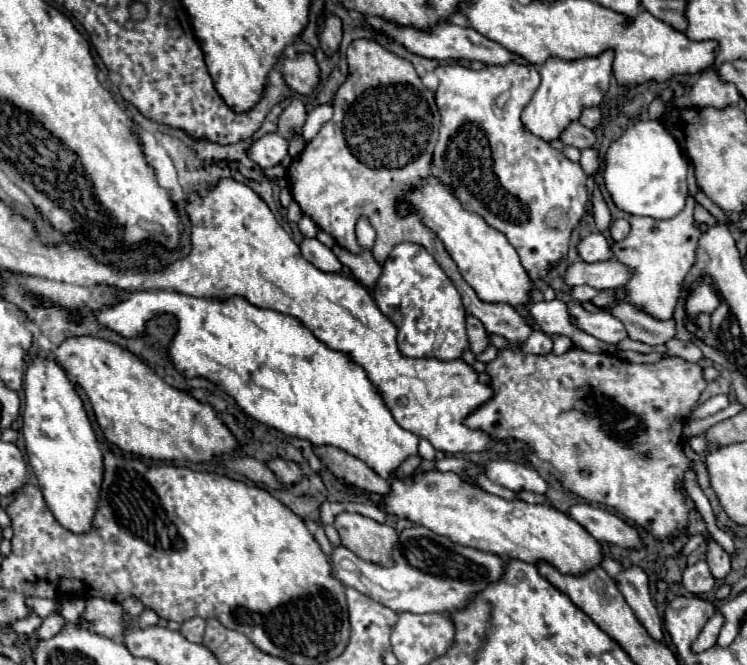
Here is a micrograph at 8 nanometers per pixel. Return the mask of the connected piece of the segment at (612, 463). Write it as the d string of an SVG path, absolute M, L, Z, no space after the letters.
M503 349L501 355L487 363L487 373L493 377L491 381L491 387L495 391L493 399L485 405L481 405L475 413L471 413L467 419L465 419L465 425L471 427L471 429L483 429L485 433L489 433L491 437L495 439L507 439L507 437L515 437L515 439L521 439L525 445L531 447L533 455L537 455L539 459L545 459L549 461L559 473L563 473L563 479L561 483L573 491L575 495L587 499L587 501L593 501L593 503L603 503L603 505L609 505L609 507L615 507L621 515L633 519L637 525L641 525L643 529L651 531L655 537L661 537L661 539L667 539L673 531L685 531L687 527L687 515L689 511L693 509L693 501L687 499L683 493L679 493L675 489L675 481L681 479L683 481L683 473L685 469L689 467L687 463L687 457L683 453L683 447L681 447L681 431L683 431L683 425L691 413L691 409L697 405L703 389L707 387L707 381L703 379L703 369L701 365L697 363L689 363L685 359L679 359L679 357L665 357L657 363L645 363L645 365L635 365L635 363L627 363L625 359L619 359L617 355L611 355L611 353L601 353L601 355L595 355L595 353L587 353L583 349L569 349L567 353L563 355L523 355L521 351L513 351L513 349Z

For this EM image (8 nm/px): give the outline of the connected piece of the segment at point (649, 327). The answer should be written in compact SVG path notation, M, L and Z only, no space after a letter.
M585 301L581 305L589 313L607 311L607 313L615 315L617 319L621 319L633 341L643 341L643 343L649 343L649 345L663 345L669 339L673 339L675 333L677 333L673 319L657 321L655 317L649 317L649 313L645 313L645 309L637 309L637 305L629 305L629 303L623 303L623 301L617 303L615 307L597 307L591 301Z

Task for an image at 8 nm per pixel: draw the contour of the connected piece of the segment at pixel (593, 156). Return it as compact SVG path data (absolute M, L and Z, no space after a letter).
M583 149L579 163L581 163L583 171L585 171L589 177L593 177L593 175L599 171L599 165L601 165L599 151L597 151L597 149Z

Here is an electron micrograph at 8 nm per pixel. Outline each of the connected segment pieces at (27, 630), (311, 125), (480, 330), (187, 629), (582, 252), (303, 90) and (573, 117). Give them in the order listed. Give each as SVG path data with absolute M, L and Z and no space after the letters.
M29 615L27 619L21 619L21 621L15 621L15 623L11 623L11 629L17 633L17 635L31 635L37 627L41 625L41 619L39 617L33 617L33 615Z
M325 103L325 105L315 107L309 113L309 117L305 121L305 127L303 127L303 139L305 139L305 143L309 143L317 135L317 131L321 129L321 125L327 123L331 117L333 117L333 103Z
M473 315L467 317L467 335L469 335L471 351L475 355L483 353L489 347L489 335L487 335L485 327L481 325L481 321L477 321L477 317L473 317Z
M193 617L181 625L181 635L193 643L201 643L205 633L205 621L201 617Z
M591 233L585 239L579 241L577 245L579 257L587 263L591 261L607 261L613 257L613 249L609 245L609 241L601 235L601 233Z
M299 53L295 59L283 59L283 75L293 91L299 91L301 95L311 95L319 85L321 71L311 53Z
M605 51L599 57L585 57L577 61L561 61L557 57L547 59L539 67L541 85L537 87L533 99L521 113L525 129L547 143L559 139L561 133L581 117L583 109L601 105L611 81L611 63L613 63L613 51Z

